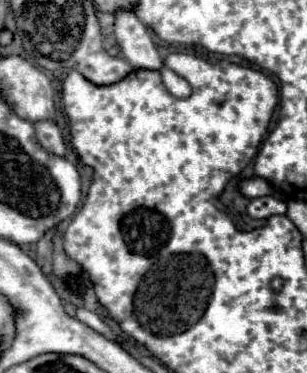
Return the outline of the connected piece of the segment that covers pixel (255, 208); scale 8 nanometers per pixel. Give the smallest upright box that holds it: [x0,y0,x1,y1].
[248,196,287,218]

